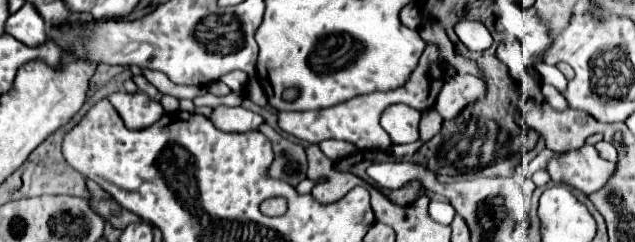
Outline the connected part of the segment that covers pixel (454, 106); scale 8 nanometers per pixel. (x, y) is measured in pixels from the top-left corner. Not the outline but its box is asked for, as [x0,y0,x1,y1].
[435,76,487,118]

